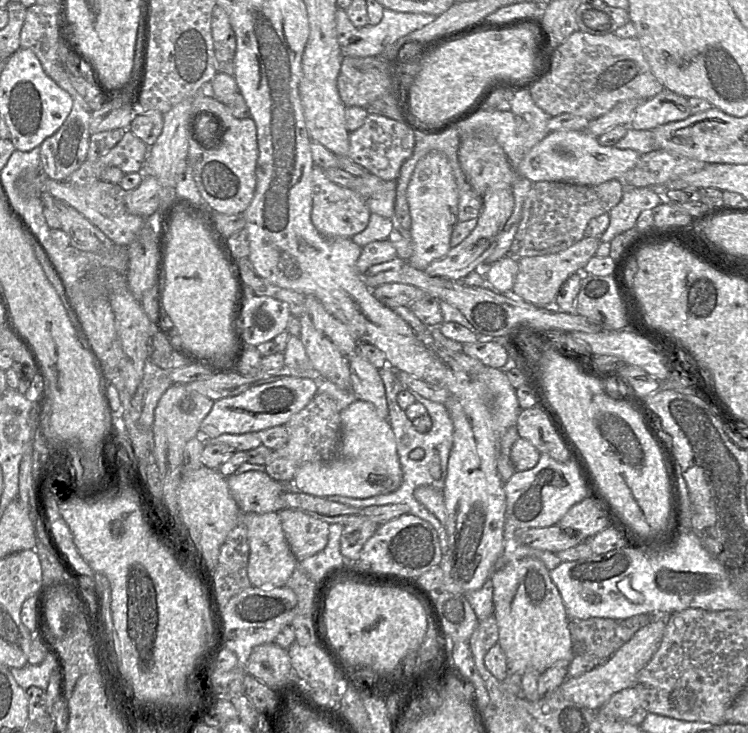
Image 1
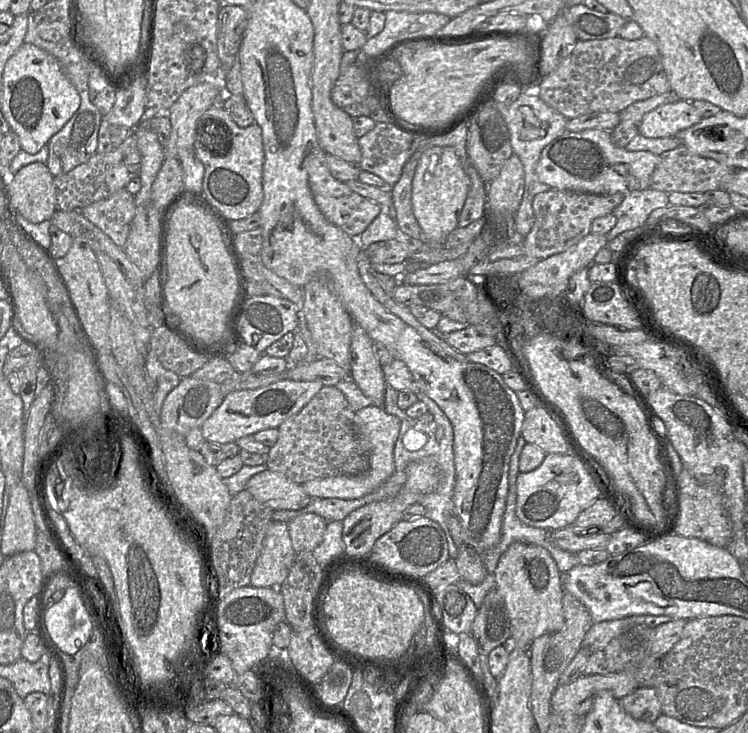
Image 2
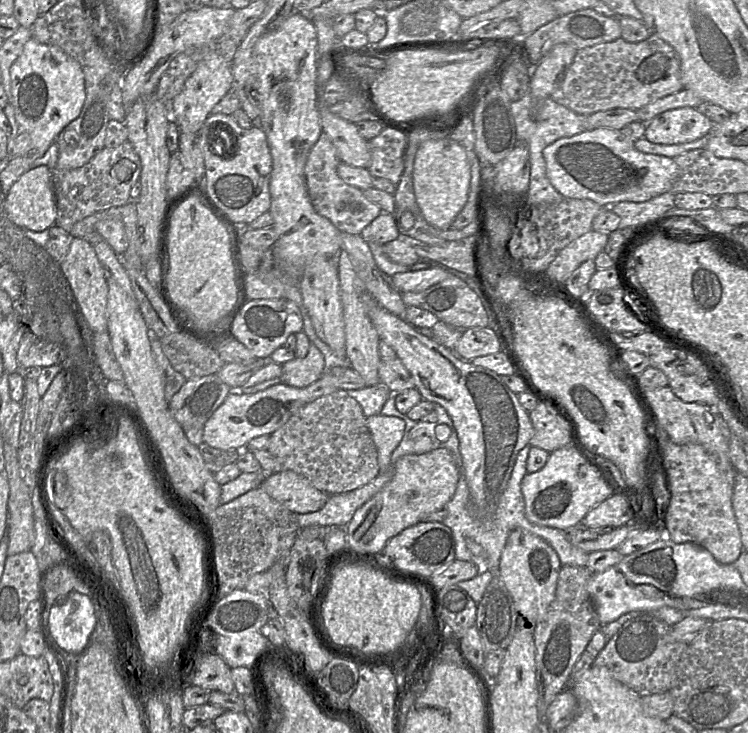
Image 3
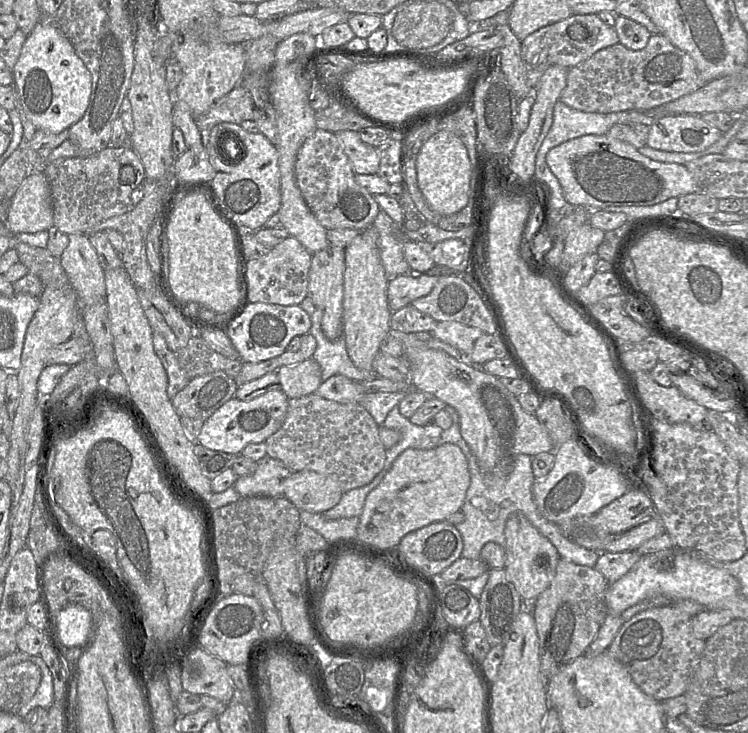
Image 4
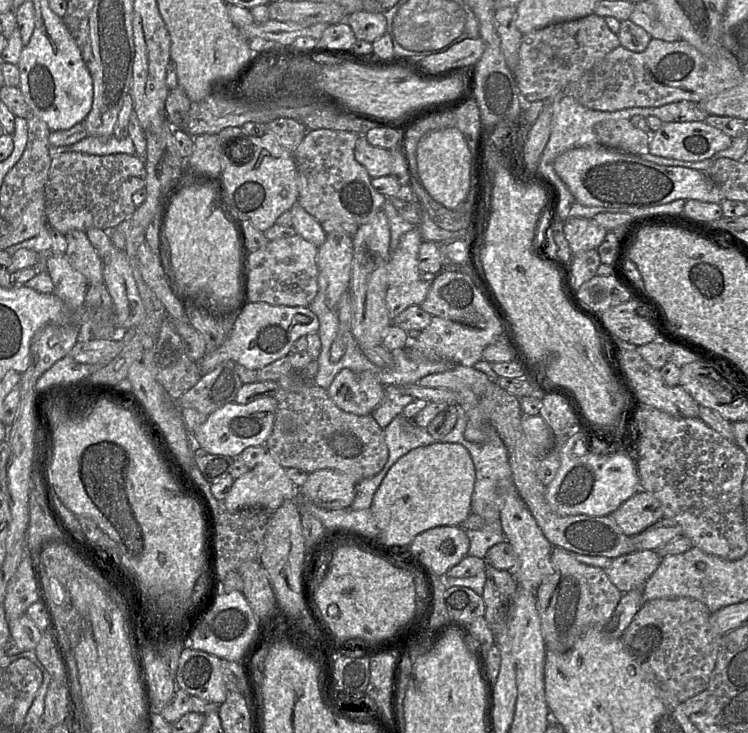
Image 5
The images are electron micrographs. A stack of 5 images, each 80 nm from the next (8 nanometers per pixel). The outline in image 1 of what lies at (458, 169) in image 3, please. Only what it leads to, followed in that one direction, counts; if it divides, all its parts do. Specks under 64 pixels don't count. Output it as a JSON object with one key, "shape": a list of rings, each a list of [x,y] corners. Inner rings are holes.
{"shape":[[[432,151],[418,161],[407,188],[407,201],[412,220],[413,253],[406,263],[415,269],[425,270],[431,262],[442,258],[450,250],[451,235],[458,221],[459,188],[445,154]]]}

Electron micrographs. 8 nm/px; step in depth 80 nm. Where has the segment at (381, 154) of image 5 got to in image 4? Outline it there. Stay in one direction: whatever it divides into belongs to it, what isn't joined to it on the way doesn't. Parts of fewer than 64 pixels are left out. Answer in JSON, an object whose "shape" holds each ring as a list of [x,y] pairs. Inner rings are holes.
{"shape":[[[343,130],[336,133],[355,174],[377,174],[380,157],[377,149],[365,143],[357,131]]]}

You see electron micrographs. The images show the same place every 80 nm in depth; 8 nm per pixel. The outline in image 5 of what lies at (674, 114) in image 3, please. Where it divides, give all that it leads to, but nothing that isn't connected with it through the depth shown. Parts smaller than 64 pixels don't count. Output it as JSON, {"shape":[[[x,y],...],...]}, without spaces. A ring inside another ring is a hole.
{"shape":[[[663,122],[662,127],[649,133],[649,153],[687,162],[711,159],[717,152],[729,148],[732,139],[706,122]]]}

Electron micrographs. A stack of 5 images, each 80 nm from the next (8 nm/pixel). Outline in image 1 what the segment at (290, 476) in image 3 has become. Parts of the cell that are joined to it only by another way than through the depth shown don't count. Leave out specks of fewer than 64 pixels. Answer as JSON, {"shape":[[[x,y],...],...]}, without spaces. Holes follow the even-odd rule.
{"shape":[[[266,472],[234,473],[226,482],[241,512],[264,514],[284,509],[281,494],[288,484],[272,479]]]}

